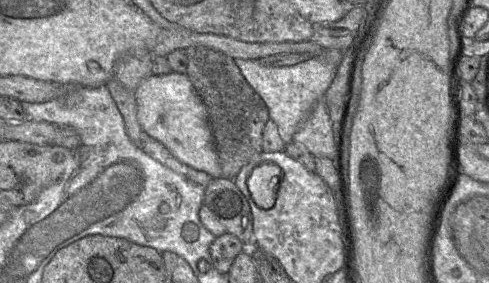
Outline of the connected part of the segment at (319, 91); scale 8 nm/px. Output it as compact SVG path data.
M326 49L318 57L285 67L267 67L259 60L235 59L235 62L245 80L265 101L270 120L277 125L281 139L288 145L293 142L293 135L300 123L323 99L341 65L344 53L341 50Z

